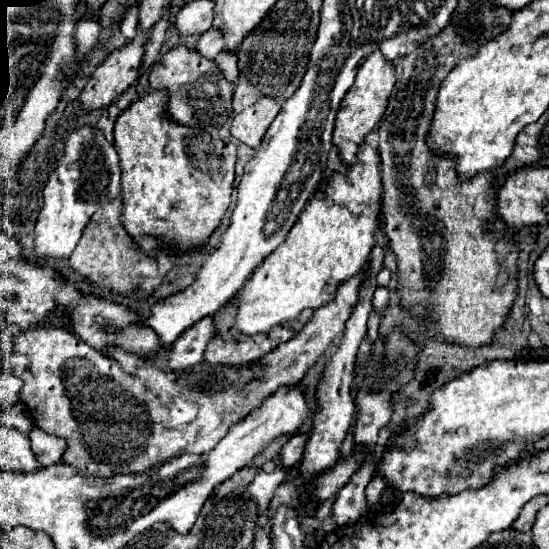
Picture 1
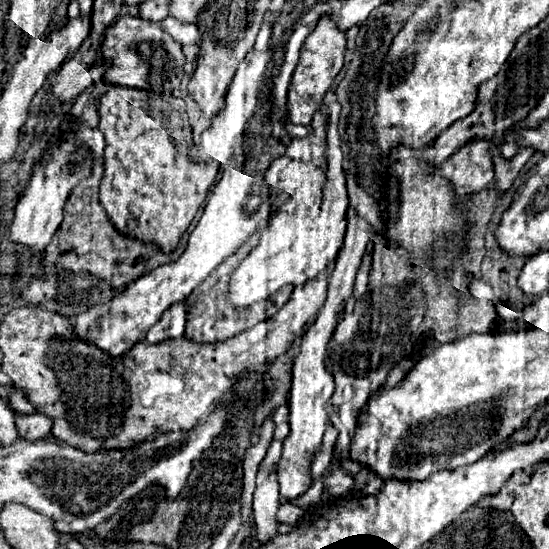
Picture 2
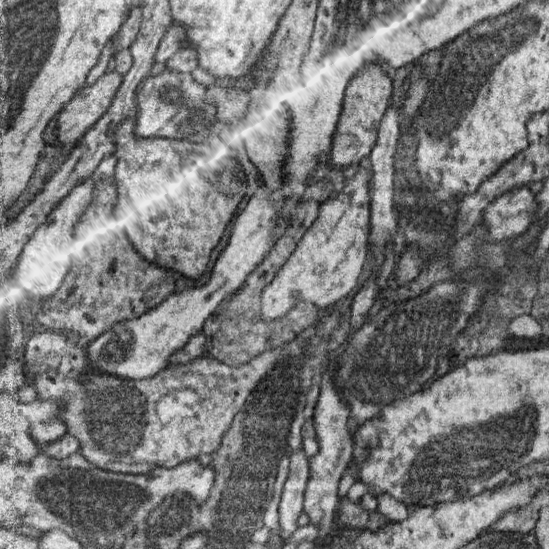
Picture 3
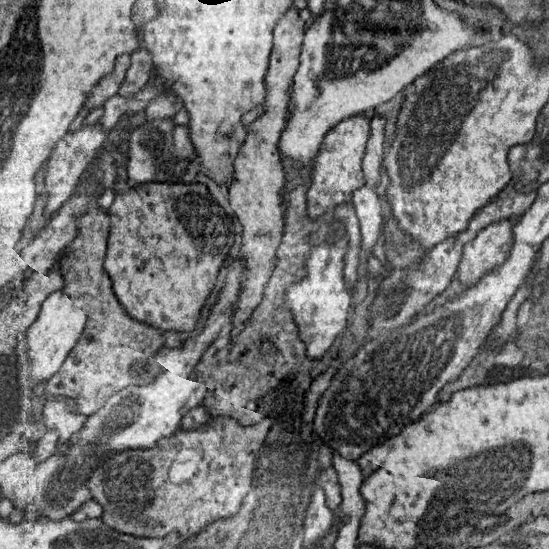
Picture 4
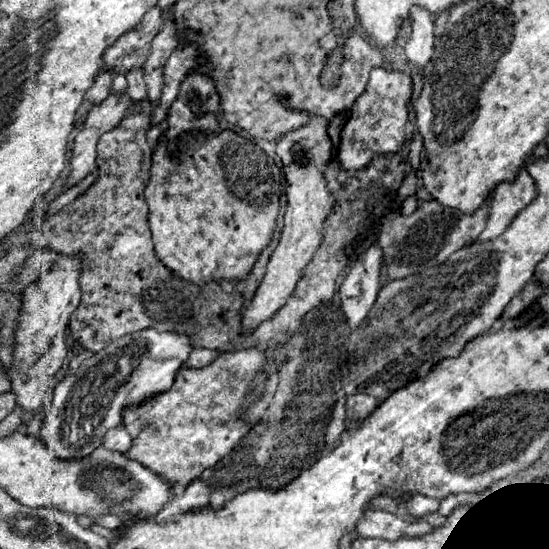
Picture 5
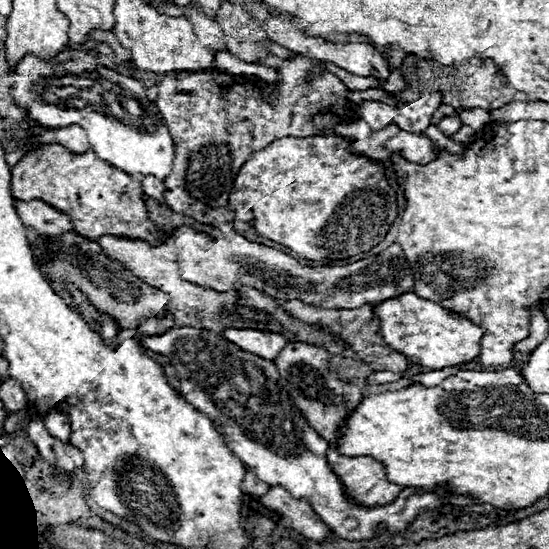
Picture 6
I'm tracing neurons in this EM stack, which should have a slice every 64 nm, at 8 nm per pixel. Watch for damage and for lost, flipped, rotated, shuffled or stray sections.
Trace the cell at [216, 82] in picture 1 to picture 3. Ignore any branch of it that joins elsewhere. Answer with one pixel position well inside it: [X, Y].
[172, 106]

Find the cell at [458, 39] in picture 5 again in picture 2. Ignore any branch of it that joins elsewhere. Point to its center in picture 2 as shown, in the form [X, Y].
[455, 41]

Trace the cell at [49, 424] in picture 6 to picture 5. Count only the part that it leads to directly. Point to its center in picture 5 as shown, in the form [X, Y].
[418, 506]

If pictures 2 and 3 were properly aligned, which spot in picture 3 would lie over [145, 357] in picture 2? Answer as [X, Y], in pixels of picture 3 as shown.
[168, 377]

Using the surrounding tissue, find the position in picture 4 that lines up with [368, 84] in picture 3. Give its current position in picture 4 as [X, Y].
[347, 124]

